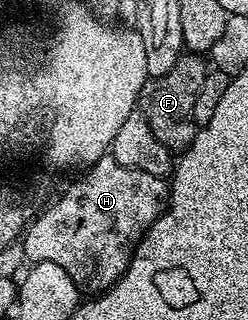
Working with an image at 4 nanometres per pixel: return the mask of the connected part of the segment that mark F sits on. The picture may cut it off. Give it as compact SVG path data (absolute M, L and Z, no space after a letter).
M189 50L183 51L176 58L176 66L168 70L168 74L148 78L138 95L137 111L148 122L152 134L164 142L171 153L181 154L194 141L199 125L194 122L196 94L200 94L200 86L204 86L204 78L208 71L208 60L205 55Z

